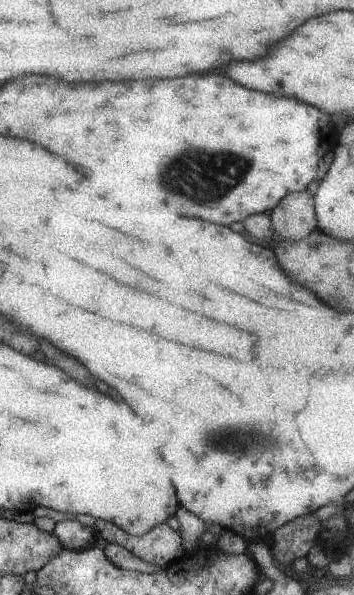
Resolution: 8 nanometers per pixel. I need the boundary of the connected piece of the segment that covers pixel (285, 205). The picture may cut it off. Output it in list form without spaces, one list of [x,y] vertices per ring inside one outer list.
[[[308,190],[289,193],[270,214],[283,239],[298,241],[319,228],[314,196]]]

